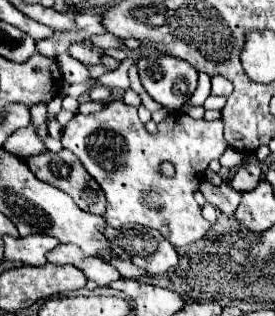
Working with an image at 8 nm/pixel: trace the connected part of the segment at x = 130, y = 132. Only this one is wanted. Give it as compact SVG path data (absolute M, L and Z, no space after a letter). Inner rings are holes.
M111 101L99 113L77 113L63 129L61 143L79 157L87 173L105 191L105 221L111 227L119 229L125 223L137 223L157 229L175 247L195 243L209 231L211 223L201 215L201 207L193 199L193 193L203 181L201 175L207 165L213 159L219 159L227 149L221 119L205 121L191 119L187 113L169 113L161 123L161 131L151 135L143 127L135 107L125 105L123 101ZM163 161L171 161L175 165L173 177L163 177L159 171Z

